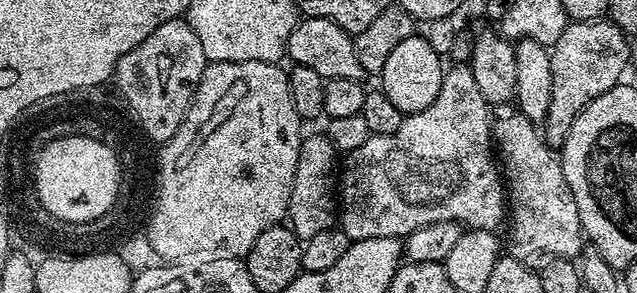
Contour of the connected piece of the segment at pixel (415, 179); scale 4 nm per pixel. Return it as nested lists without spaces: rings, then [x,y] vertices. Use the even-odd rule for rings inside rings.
[[[453,66],[448,69],[445,73],[445,77],[443,78],[443,86],[439,86],[439,98],[435,98],[435,102],[431,102],[431,106],[427,106],[427,110],[419,110],[418,112],[410,112],[408,115],[404,117],[402,125],[399,126],[399,130],[394,135],[391,134],[383,134],[382,136],[369,135],[367,138],[367,142],[363,142],[363,146],[359,146],[359,150],[351,150],[344,157],[345,165],[343,163],[339,168],[339,227],[342,232],[347,234],[347,238],[352,242],[355,240],[367,240],[369,238],[375,238],[378,240],[379,238],[391,238],[392,240],[398,238],[404,238],[412,234],[415,230],[419,230],[423,226],[431,226],[435,222],[439,222],[440,220],[455,220],[460,222],[466,229],[472,230],[475,228],[483,228],[486,230],[497,230],[500,229],[501,219],[502,224],[507,216],[507,199],[506,199],[506,186],[503,183],[502,173],[499,171],[498,161],[495,159],[494,152],[494,140],[493,133],[491,131],[491,124],[488,114],[485,113],[487,111],[487,105],[485,103],[484,98],[479,94],[479,90],[477,89],[477,83],[475,82],[475,78],[473,77],[472,67],[469,66]]]

